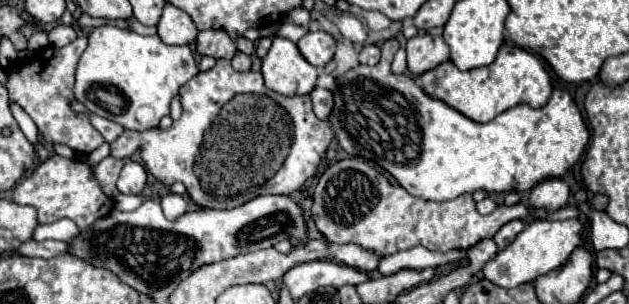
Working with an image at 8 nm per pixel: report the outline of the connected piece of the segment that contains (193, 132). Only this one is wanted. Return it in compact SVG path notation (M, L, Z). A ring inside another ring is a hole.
M217 60L211 70L193 76L179 94L183 114L171 128L149 128L145 132L125 130L111 142L111 156L127 160L139 150L145 168L159 182L165 186L183 182L191 200L203 208L229 210L261 194L287 196L299 190L303 182L317 172L317 166L333 140L331 126L313 114L309 96L279 96L263 84L261 72L235 72L229 60ZM231 100L233 132L217 134L219 138L211 134L211 138L205 130L213 124L223 104ZM215 146L219 148L217 152ZM219 152L221 166L211 170L213 154L219 156Z

